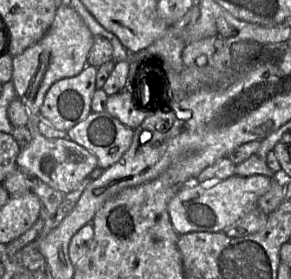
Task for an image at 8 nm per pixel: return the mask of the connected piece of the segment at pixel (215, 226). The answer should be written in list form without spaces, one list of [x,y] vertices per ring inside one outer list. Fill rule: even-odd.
[[[233,175],[221,182],[207,185],[189,183],[182,187],[168,204],[171,223],[179,235],[189,232],[225,232],[258,206],[259,198],[270,189],[272,179],[263,175]]]

